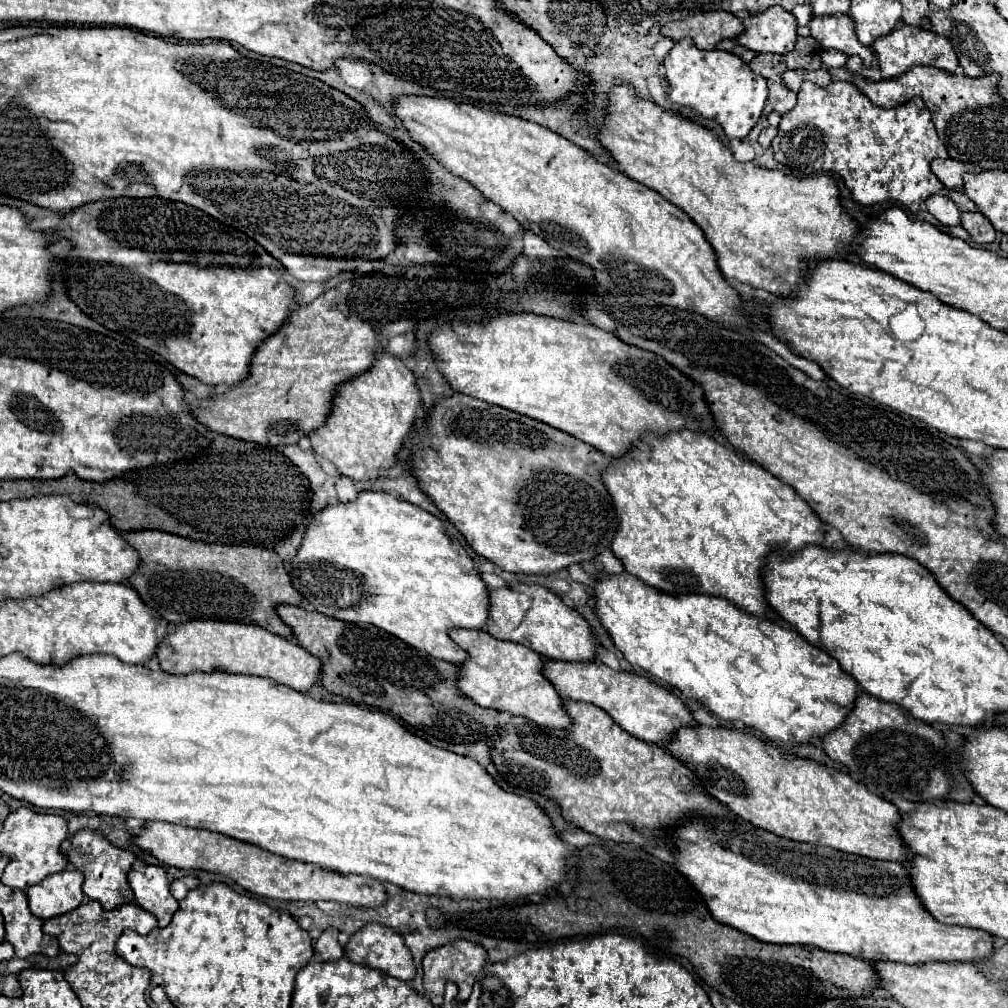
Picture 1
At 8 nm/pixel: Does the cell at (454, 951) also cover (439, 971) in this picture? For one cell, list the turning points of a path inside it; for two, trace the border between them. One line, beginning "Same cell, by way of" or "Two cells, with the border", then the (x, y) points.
Same cell, by way of (446, 962)

